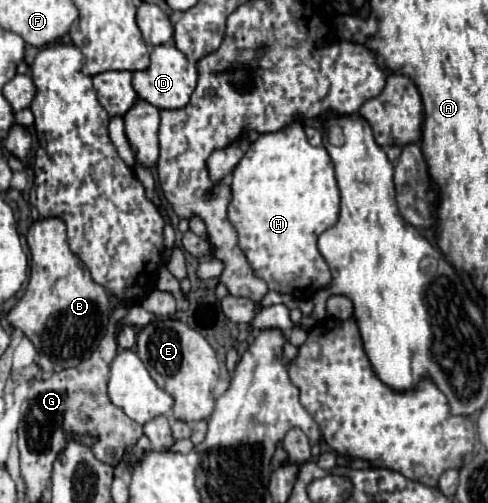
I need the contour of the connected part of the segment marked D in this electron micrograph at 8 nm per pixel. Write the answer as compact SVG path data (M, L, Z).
M173 39L161 46L155 46L155 50L151 52L151 64L147 70L133 72L133 88L137 90L139 98L153 104L159 110L187 106L195 86L197 86L197 68L187 60L185 54L179 52Z

